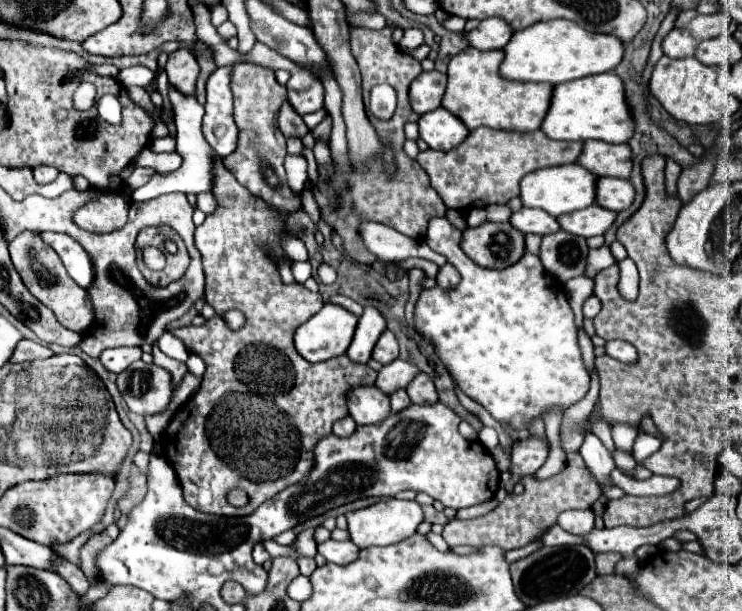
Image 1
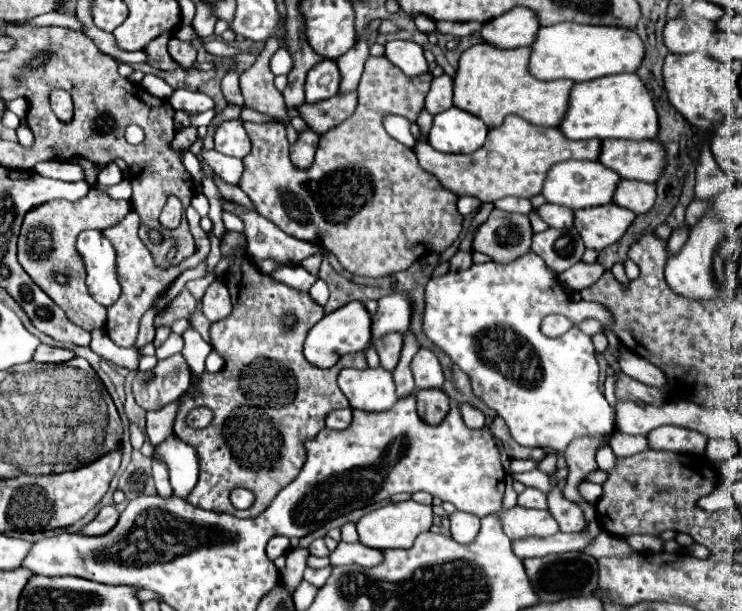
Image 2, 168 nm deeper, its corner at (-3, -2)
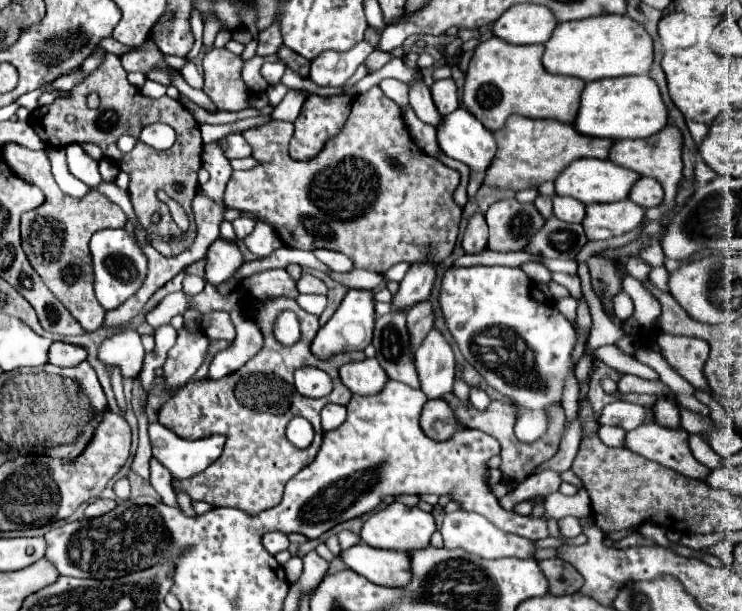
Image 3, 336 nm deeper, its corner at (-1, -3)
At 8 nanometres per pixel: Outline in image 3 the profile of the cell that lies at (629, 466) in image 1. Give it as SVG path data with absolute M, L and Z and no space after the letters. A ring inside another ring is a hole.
M642 424L626 432L624 448L690 478L706 480L710 474L710 470L692 456L688 448L688 434L684 430L666 430L658 424Z

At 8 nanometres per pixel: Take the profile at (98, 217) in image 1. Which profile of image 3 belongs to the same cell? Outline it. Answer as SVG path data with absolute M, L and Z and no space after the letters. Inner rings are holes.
M10 142L4 146L4 160L14 170L14 174L26 182L32 182L46 194L46 202L40 208L22 214L22 248L28 262L34 270L38 270L38 276L44 280L48 290L52 290L52 294L68 308L68 312L80 322L86 332L98 330L102 326L106 310L94 296L94 274L90 266L88 240L96 230L122 228L126 224L126 214L120 206L98 192L90 192L84 198L72 198L64 194L52 178L50 162L44 150L28 150L20 144Z

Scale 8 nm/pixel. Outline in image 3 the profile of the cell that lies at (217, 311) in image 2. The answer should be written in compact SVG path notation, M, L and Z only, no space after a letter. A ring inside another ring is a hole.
M210 312L202 318L202 332L208 338L222 338L232 342L236 332L234 332L234 324L230 320L230 316L226 312Z

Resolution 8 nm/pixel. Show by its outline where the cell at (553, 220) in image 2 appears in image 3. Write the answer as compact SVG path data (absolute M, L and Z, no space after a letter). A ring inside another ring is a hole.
M554 196L554 216L562 222L582 222L584 218L584 204L574 198Z

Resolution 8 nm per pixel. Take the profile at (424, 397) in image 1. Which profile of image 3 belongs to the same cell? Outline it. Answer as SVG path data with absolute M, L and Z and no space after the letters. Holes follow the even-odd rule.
M438 398L438 400L428 400L424 404L422 416L420 416L420 426L426 432L426 436L430 436L434 440L450 438L450 434L454 434L456 424L458 424L456 414L446 400Z

